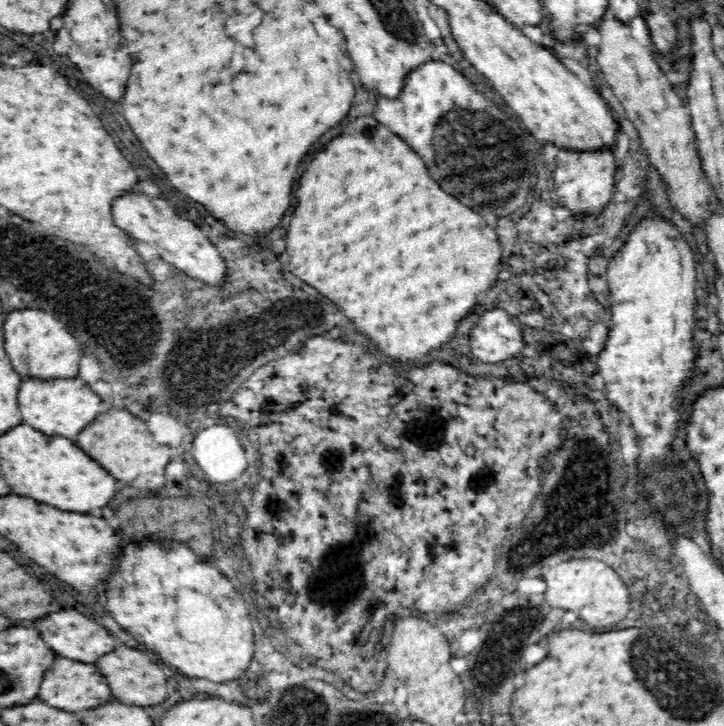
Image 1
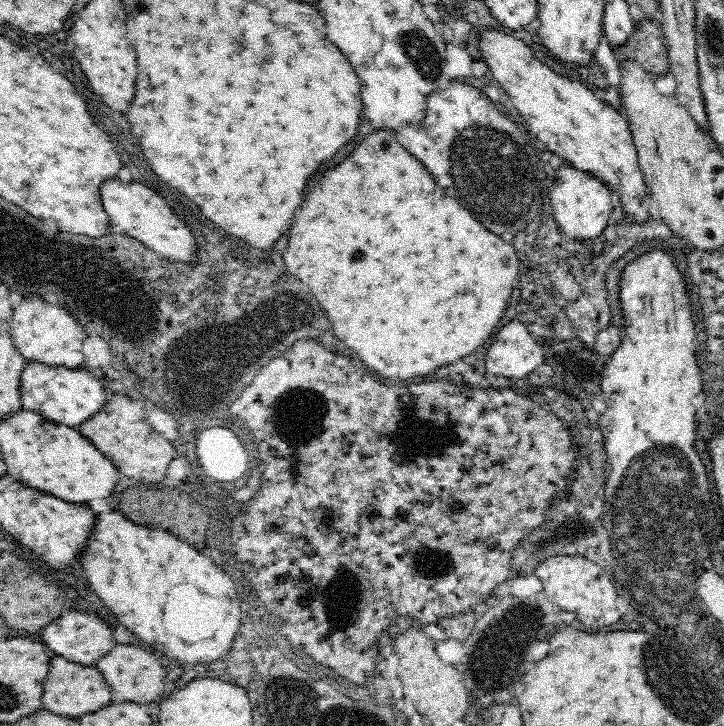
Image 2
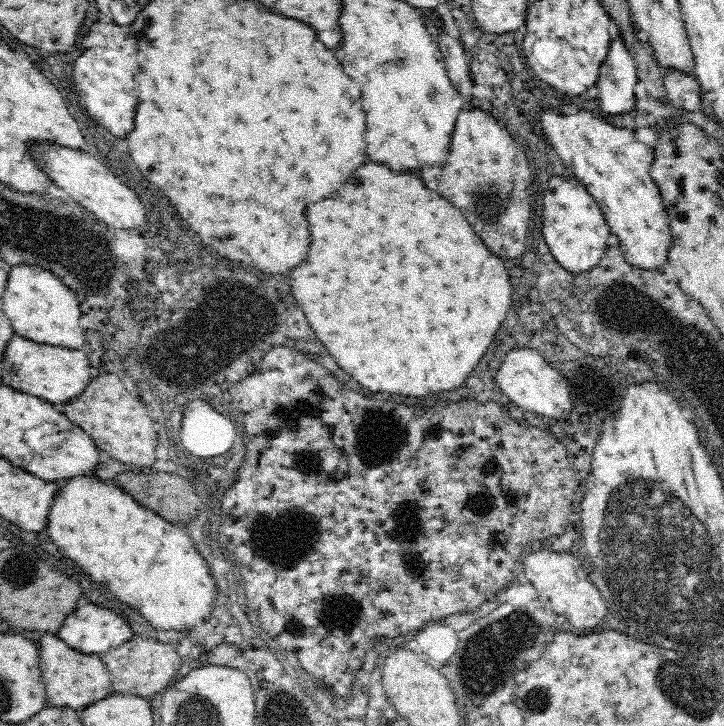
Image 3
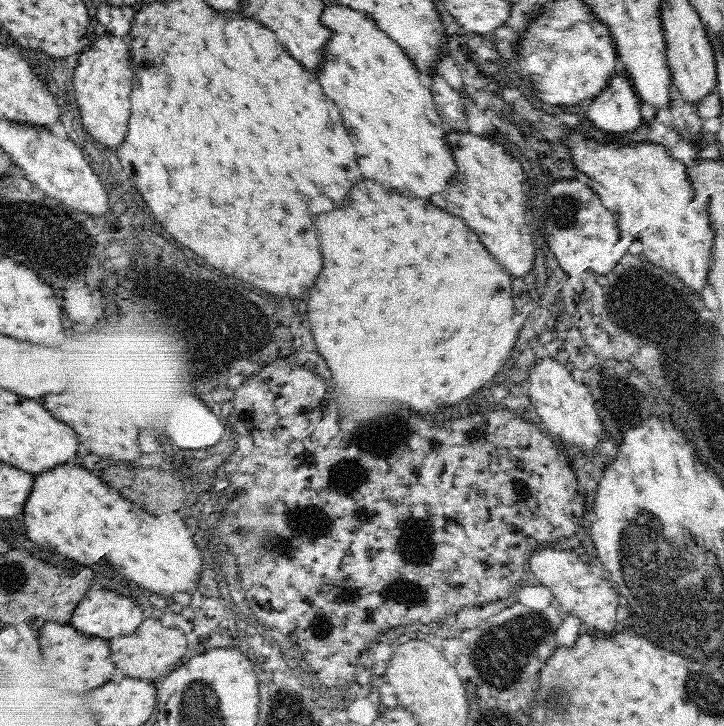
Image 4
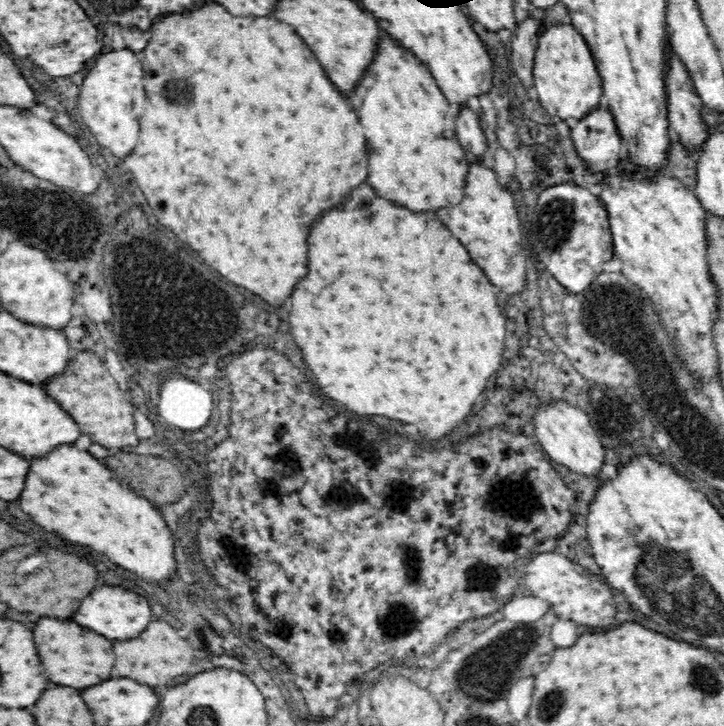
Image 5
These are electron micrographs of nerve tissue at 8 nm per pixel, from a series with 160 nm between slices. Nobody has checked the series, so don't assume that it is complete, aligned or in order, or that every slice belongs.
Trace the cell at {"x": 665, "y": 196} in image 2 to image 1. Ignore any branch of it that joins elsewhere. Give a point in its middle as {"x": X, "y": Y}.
{"x": 665, "y": 129}

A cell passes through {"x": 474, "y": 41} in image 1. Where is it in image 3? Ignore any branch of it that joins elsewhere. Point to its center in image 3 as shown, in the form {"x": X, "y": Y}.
{"x": 612, "y": 164}

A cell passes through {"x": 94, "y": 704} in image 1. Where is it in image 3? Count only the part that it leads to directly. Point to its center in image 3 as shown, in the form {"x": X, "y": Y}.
{"x": 72, "y": 681}

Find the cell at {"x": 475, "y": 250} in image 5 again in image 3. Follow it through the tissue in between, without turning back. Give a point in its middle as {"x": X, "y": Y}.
{"x": 487, "y": 175}

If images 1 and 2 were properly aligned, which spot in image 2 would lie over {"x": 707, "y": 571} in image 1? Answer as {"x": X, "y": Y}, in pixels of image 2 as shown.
{"x": 710, "y": 574}

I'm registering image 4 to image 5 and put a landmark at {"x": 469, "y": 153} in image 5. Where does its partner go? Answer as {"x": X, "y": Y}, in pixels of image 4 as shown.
{"x": 465, "y": 152}

